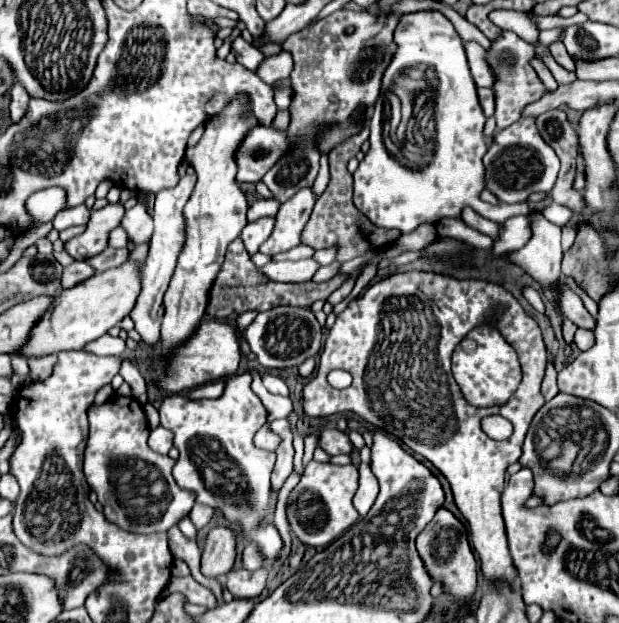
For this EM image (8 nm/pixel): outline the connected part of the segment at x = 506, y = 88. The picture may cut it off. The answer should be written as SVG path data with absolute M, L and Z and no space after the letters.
M500 32L500 38L496 38L496 42L492 42L490 48L486 50L486 62L496 78L492 90L496 98L494 118L496 118L498 128L506 128L514 124L520 118L520 112L528 102L538 100L540 96L546 94L542 92L542 82L530 64L532 58L534 58L534 46L524 42L514 32Z

